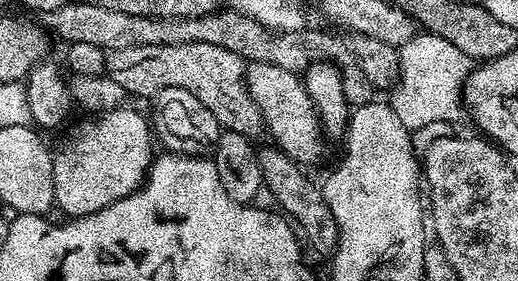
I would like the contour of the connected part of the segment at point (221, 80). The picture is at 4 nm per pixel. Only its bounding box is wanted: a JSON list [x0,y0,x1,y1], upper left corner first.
[105,42,265,140]

